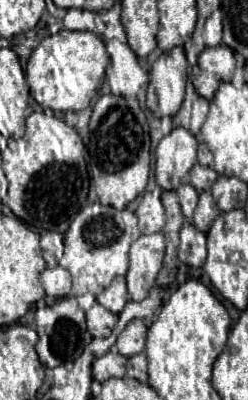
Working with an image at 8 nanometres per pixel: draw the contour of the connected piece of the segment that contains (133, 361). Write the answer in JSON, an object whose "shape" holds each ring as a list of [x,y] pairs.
{"shape":[[[137,353],[137,355],[129,357],[127,375],[141,381],[141,383],[147,383],[147,359],[145,359],[145,353]]]}

